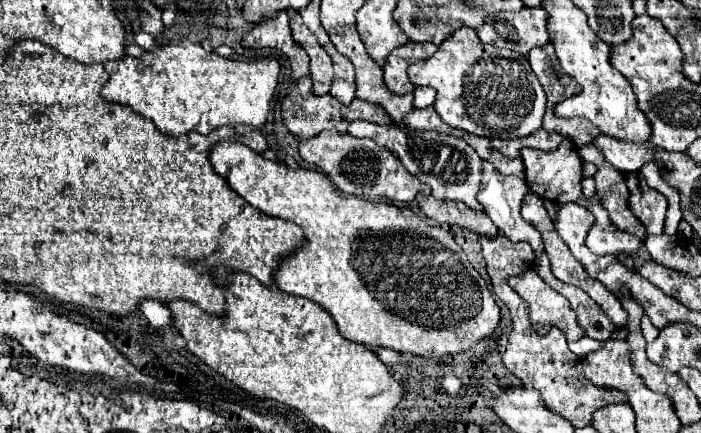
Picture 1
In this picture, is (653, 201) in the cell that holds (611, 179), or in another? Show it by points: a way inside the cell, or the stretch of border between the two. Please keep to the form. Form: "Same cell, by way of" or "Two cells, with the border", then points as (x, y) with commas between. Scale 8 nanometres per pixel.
Two cells, with the border (625, 174), (628, 188), (628, 207), (637, 219), (638, 225), (642, 226), (642, 231), (646, 237)

